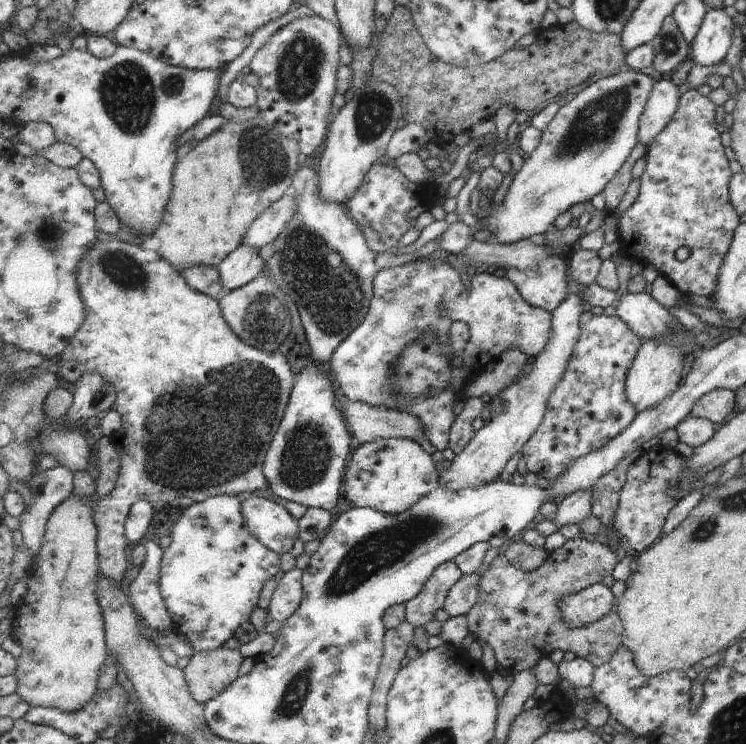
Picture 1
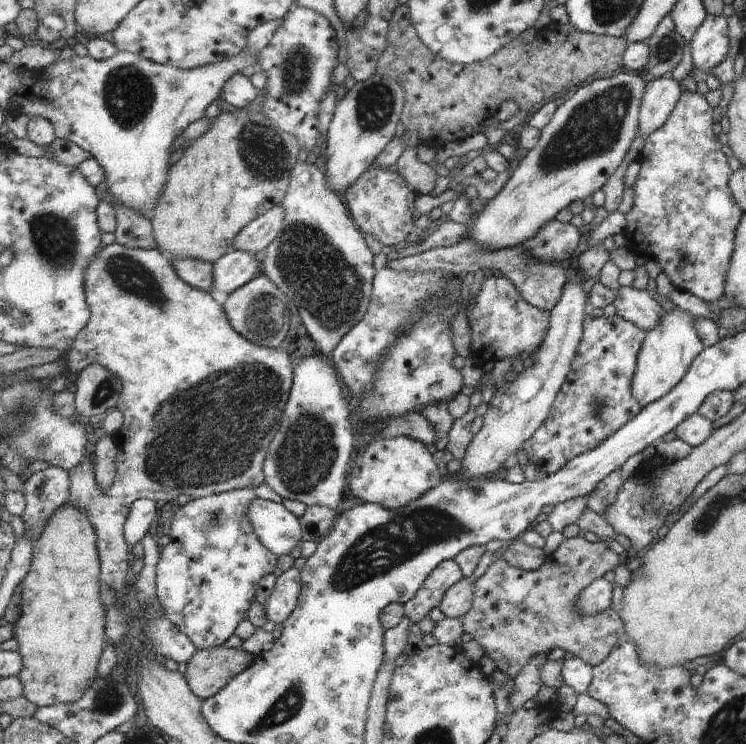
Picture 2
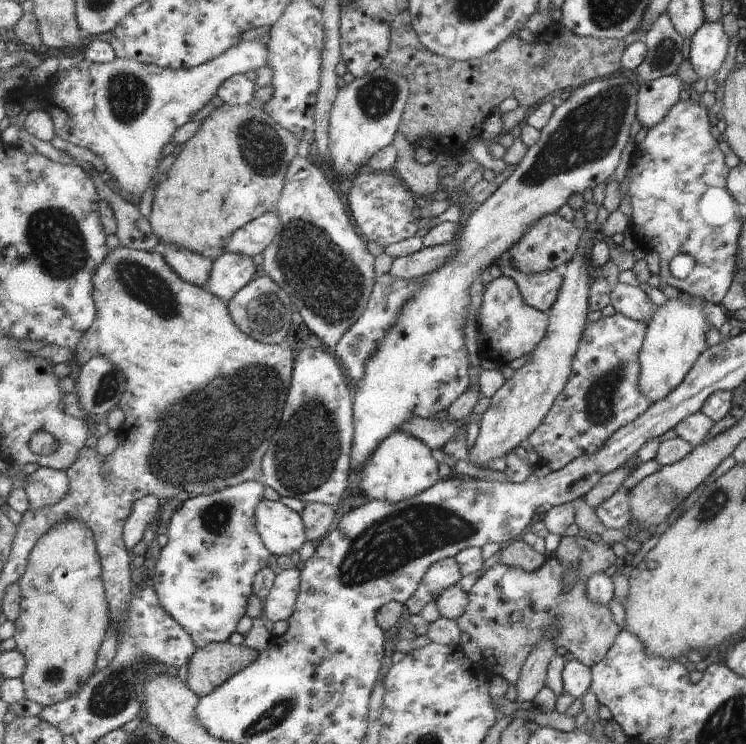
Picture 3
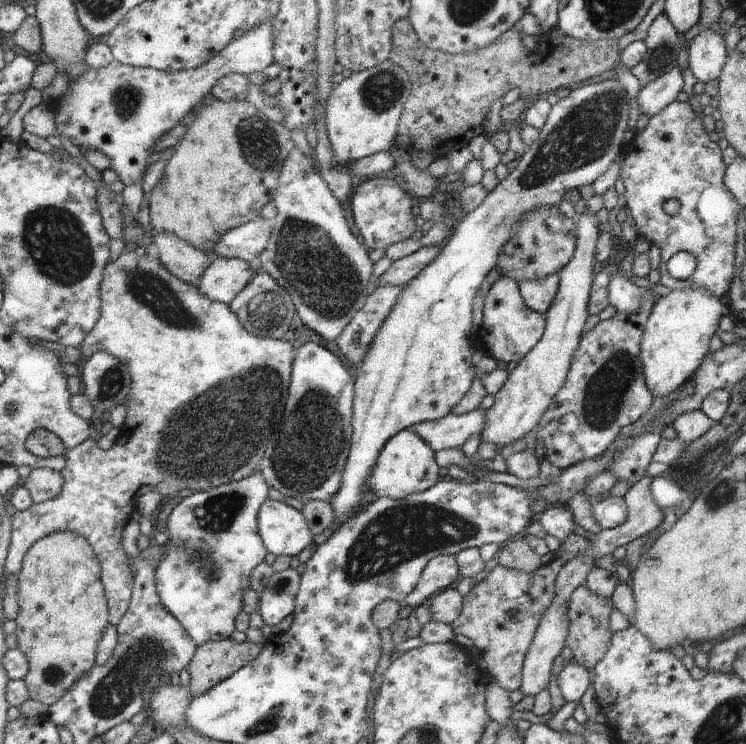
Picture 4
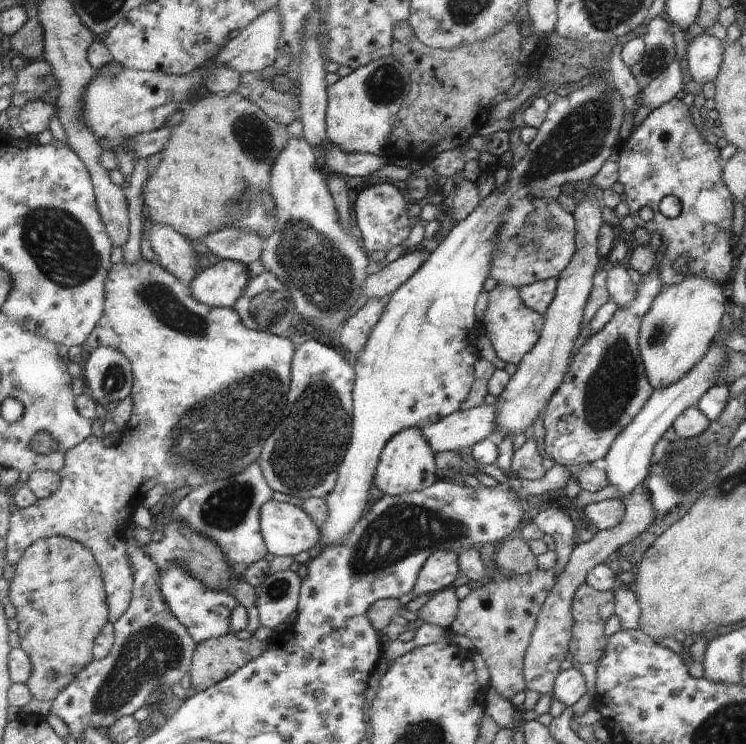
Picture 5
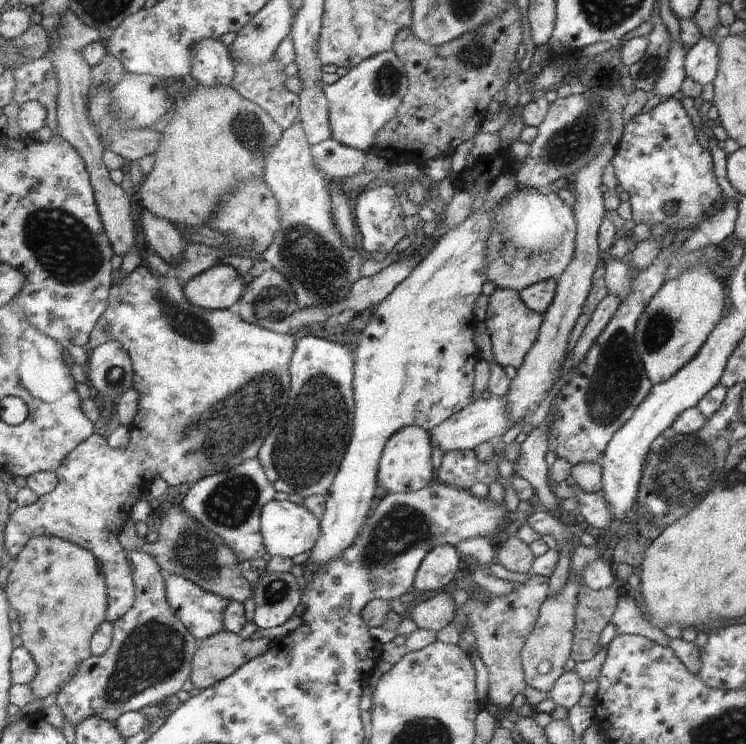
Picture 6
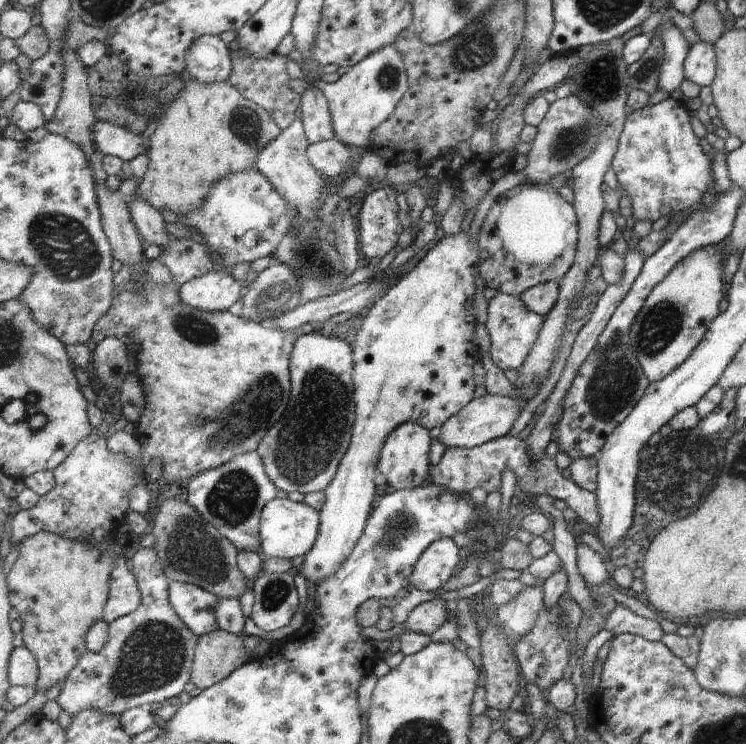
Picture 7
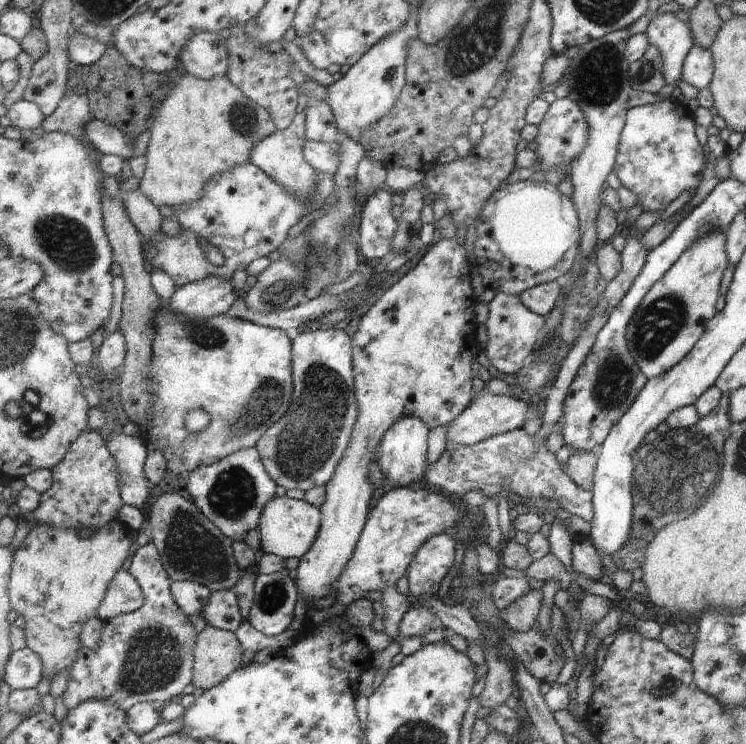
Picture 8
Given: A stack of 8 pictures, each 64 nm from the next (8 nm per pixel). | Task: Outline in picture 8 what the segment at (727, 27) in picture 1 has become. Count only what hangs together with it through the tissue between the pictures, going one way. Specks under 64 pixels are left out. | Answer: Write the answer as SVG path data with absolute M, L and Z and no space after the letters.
M694 44L684 58L681 80L695 86L697 90L707 89L712 72L711 52Z

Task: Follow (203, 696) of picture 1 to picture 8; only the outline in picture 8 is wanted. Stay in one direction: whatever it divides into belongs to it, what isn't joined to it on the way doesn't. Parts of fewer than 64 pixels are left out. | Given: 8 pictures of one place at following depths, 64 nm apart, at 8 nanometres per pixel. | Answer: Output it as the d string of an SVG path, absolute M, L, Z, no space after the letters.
M217 627L198 634L193 685L204 691L225 682L243 667L243 646L231 631Z

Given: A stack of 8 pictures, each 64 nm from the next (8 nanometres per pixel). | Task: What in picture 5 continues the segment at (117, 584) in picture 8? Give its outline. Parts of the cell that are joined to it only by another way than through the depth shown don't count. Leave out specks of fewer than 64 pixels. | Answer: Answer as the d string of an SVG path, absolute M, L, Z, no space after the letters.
M143 258L133 264L122 260L112 265L107 278L105 314L83 348L88 353L103 347L115 348L129 358L134 372L133 414L113 446L105 446L102 439L89 438L65 452L65 466L58 472L62 477L59 490L28 509L18 508L13 512L6 559L11 566L17 566L26 548L51 536L67 536L86 545L102 565L110 605L109 620L115 624L129 610L134 596L134 568L126 550L125 532L133 526L131 520L144 491L154 490L159 484L163 484L165 494L184 486L201 488L211 480L237 476L247 466L258 462L267 439L285 414L292 385L291 362L294 362L298 346L289 338L247 328L235 309L207 306L195 300L190 286L183 284L161 263Z

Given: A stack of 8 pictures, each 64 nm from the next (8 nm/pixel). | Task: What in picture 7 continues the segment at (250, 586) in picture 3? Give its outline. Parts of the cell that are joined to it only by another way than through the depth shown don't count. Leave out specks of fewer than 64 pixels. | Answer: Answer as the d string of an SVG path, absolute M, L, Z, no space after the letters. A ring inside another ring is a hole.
M258 452L235 456L231 462L207 470L203 474L193 474L188 481L186 501L197 508L203 520L219 529L219 532L235 544L237 550L263 554L261 548L261 526L263 509L277 499L277 486L273 484ZM170 581L170 601L175 612L199 638L219 630L215 608L221 599L193 583Z

